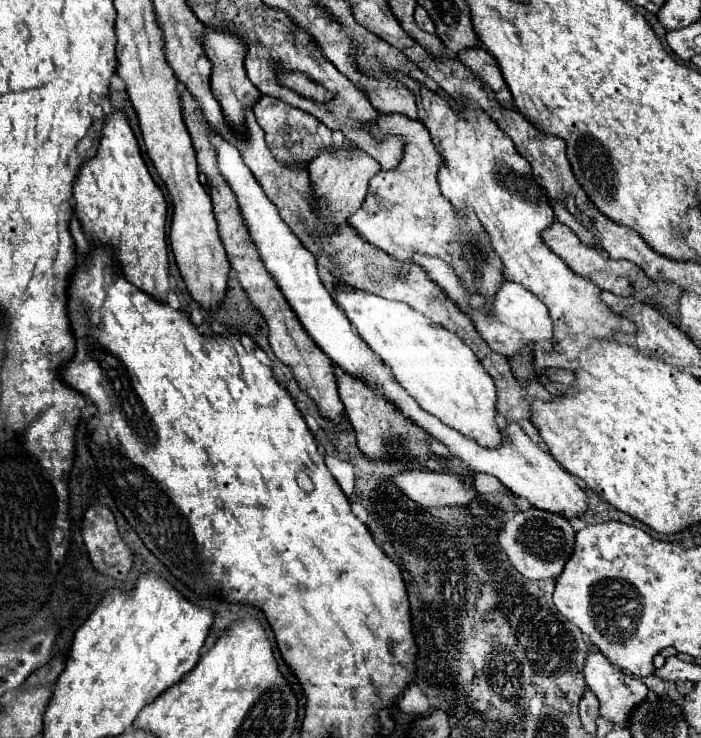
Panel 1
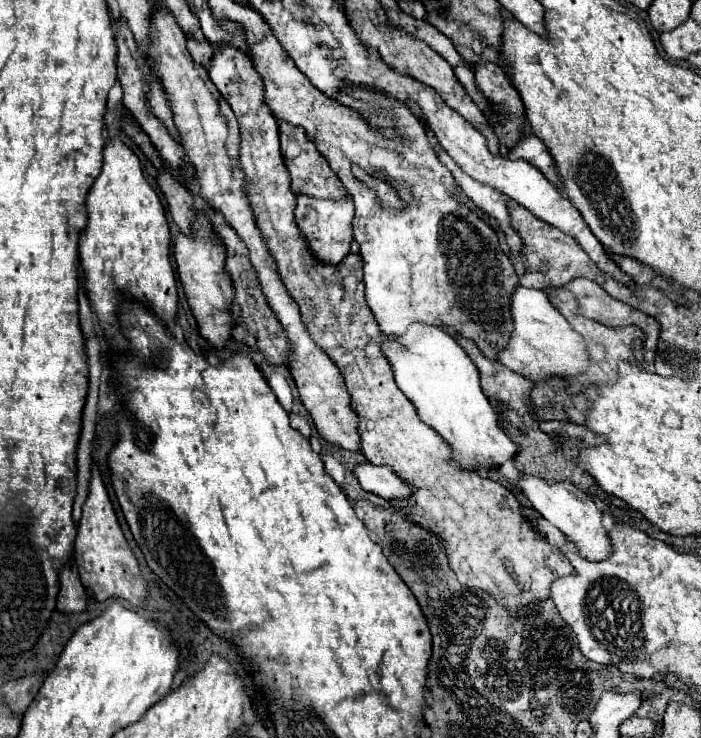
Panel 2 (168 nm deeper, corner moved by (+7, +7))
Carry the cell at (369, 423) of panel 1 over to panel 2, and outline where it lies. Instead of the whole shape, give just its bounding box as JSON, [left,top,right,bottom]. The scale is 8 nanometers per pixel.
[208,48,574,612]

